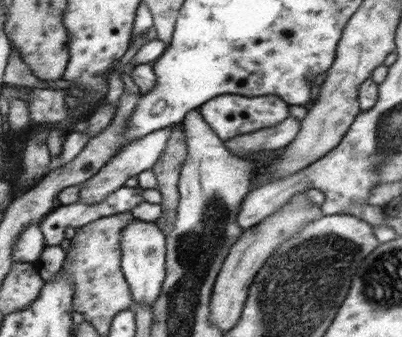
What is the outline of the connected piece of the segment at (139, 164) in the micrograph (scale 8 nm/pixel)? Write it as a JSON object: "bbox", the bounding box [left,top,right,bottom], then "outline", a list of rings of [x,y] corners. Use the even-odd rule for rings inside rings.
{"bbox":[79,127,172,206],"outline":[[[166,127],[150,134],[138,137],[138,139],[128,143],[122,147],[101,170],[91,179],[80,183],[79,202],[88,204],[88,206],[96,206],[100,204],[110,192],[114,192],[119,187],[124,187],[128,178],[138,176],[144,170],[152,169],[156,161],[162,155],[162,151],[166,149],[166,141],[172,133],[171,127]]]}

